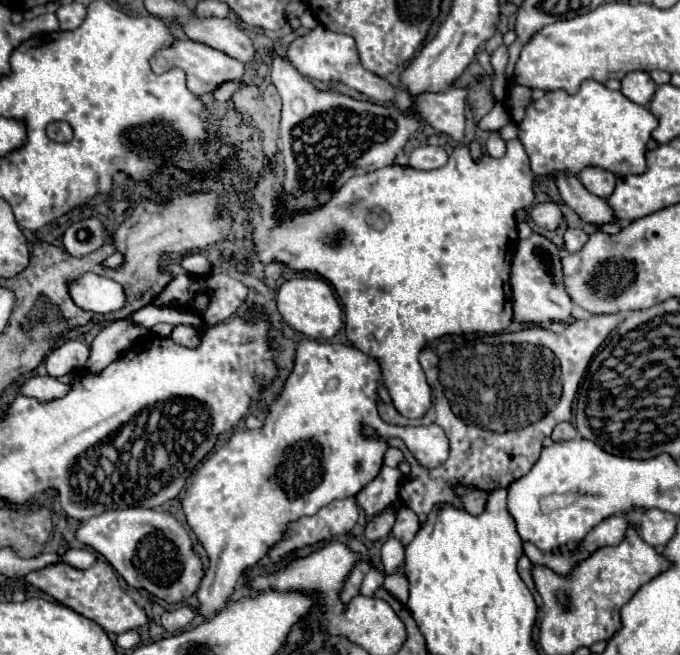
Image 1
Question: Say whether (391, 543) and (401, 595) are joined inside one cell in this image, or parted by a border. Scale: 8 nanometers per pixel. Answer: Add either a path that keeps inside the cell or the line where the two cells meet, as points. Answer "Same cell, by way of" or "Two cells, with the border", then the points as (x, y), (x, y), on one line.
Two cells, with the border (385, 575), (395, 573), (401, 566), (403, 566)

